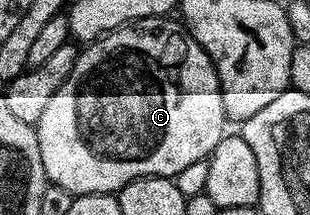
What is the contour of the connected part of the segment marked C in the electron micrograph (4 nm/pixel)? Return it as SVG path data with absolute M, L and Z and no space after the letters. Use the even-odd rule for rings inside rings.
M150 18L136 26L126 26L116 32L110 32L108 36L102 36L100 40L90 43L89 48L80 53L71 70L71 74L59 86L55 98L47 102L43 109L43 118L39 118L36 124L37 137L39 138L39 154L43 158L43 170L46 181L52 187L67 190L74 198L78 196L90 196L91 194L116 194L123 186L127 186L132 180L141 180L144 176L168 176L180 177L180 172L188 170L192 164L204 161L215 150L222 136L226 135L227 117L223 108L223 94L221 83L217 77L215 66L211 58L195 42L184 27L172 24L169 18Z

